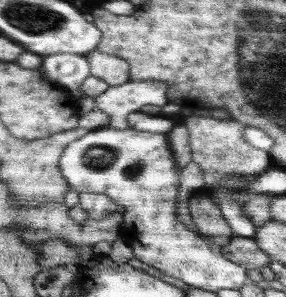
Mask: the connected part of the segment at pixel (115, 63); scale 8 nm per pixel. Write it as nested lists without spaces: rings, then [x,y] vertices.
[[[97,48],[87,52],[85,57],[89,62],[90,74],[105,80],[109,87],[129,82],[129,64],[123,58],[103,53]]]

